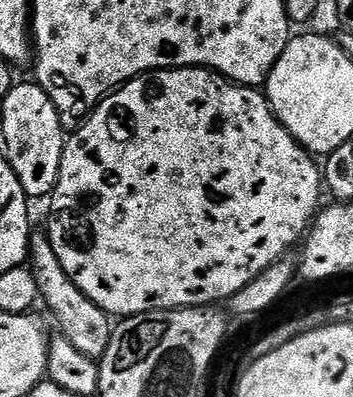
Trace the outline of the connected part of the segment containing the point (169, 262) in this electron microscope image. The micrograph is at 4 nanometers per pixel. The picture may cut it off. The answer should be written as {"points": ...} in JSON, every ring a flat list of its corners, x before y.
{"points":[[171,67,165,71,140,75,110,92,74,133,66,140,60,161,60,177,49,200,50,211,54,214,48,228,50,244,52,249,56,249,56,257,60,257,64,273,72,277,76,289,80,289,88,301,111,317,143,315,149,311,176,311,179,307,209,308,218,305,221,299,222,302,228,301,240,293,244,285,260,277,260,273,283,258,289,252,286,250,309,232,323,202,322,195,324,199,322,172,315,156,305,151,294,140,292,133,284,129,281,121,274,116,265,94,253,87,244,87,241,83,231,83,217,71,210,71,206,67]]}

